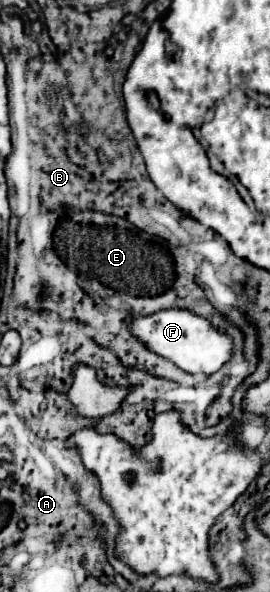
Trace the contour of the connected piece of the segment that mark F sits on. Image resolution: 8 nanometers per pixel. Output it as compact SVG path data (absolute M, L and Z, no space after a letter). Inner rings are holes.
M160 309L158 313L150 315L130 315L128 329L148 351L172 361L192 375L212 375L222 369L234 355L232 335L218 331L208 319L188 309Z

